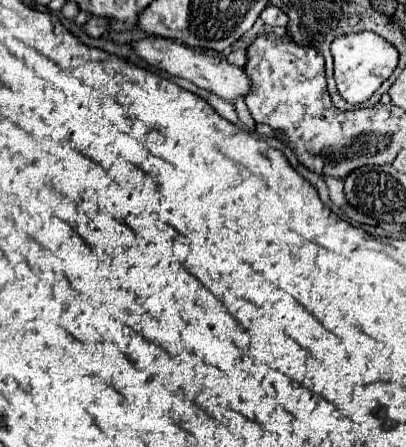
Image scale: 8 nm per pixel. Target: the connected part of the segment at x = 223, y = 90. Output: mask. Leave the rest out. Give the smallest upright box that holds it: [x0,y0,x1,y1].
[131,38,253,102]

